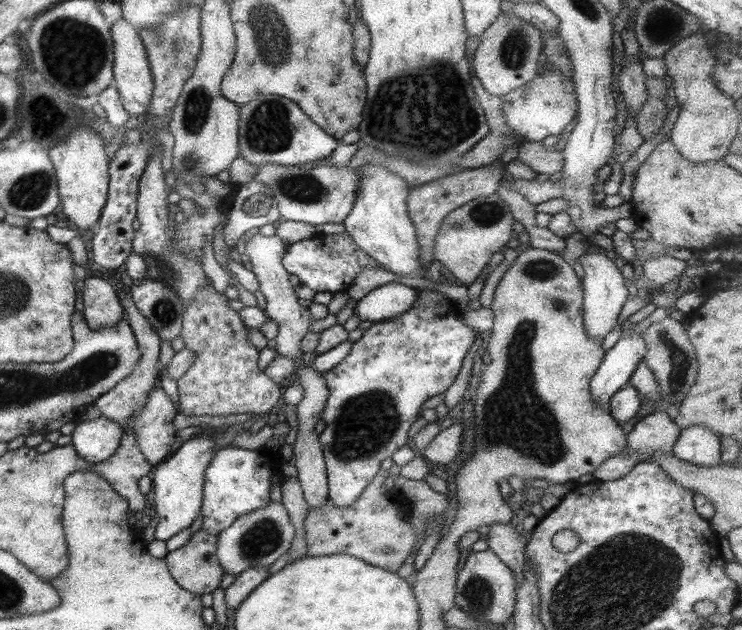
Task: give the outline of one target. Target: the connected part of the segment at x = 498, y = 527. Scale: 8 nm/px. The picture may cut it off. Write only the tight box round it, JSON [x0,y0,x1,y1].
[487,521,528,587]

